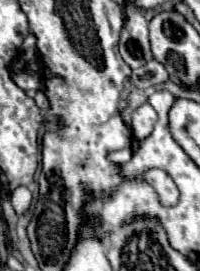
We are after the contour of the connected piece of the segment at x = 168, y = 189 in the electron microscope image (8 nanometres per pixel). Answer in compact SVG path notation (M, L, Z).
M153 168L153 172L143 172L139 178L147 180L147 184L151 184L155 188L159 202L163 206L175 206L179 202L179 190L167 172Z

